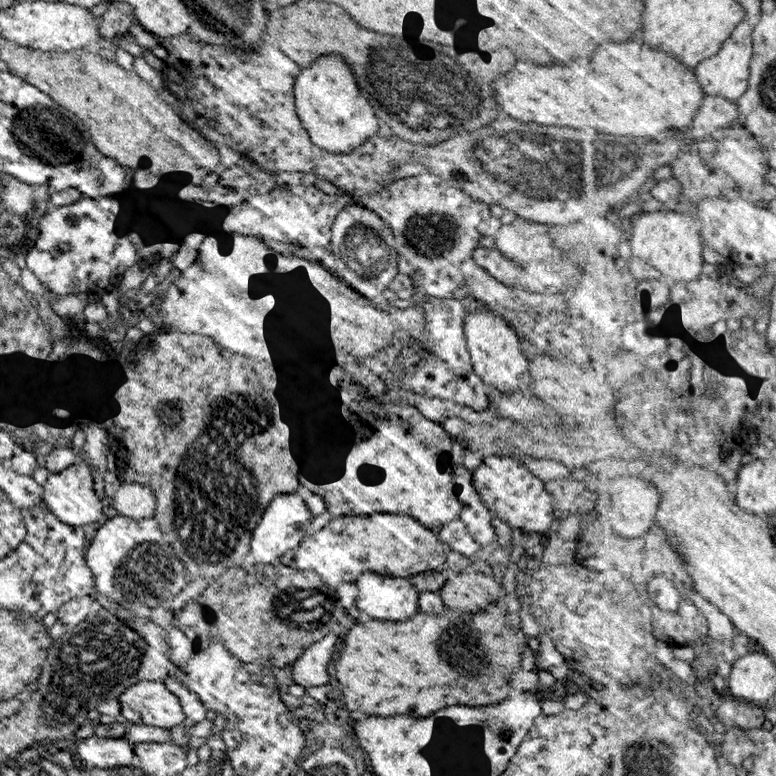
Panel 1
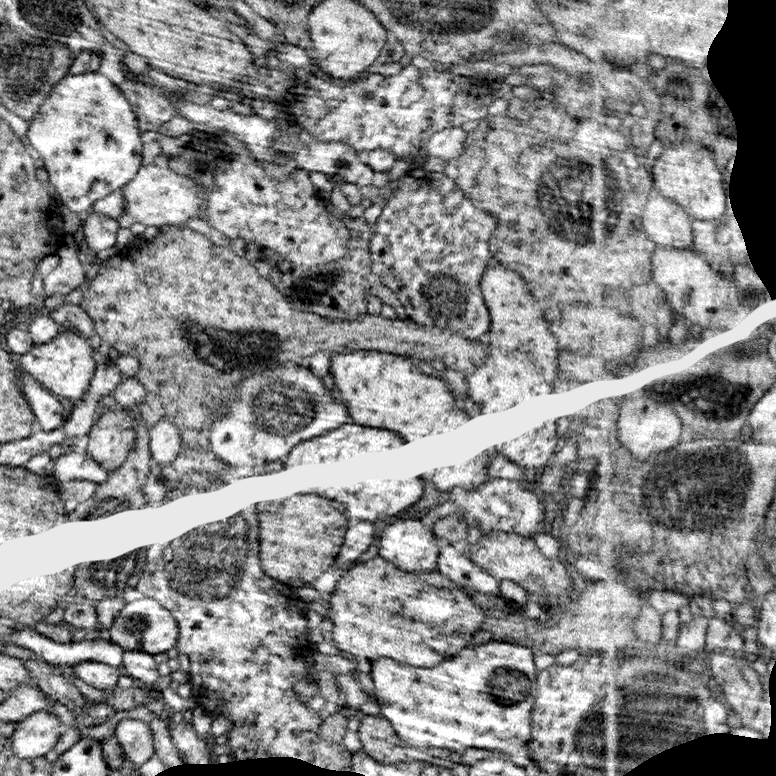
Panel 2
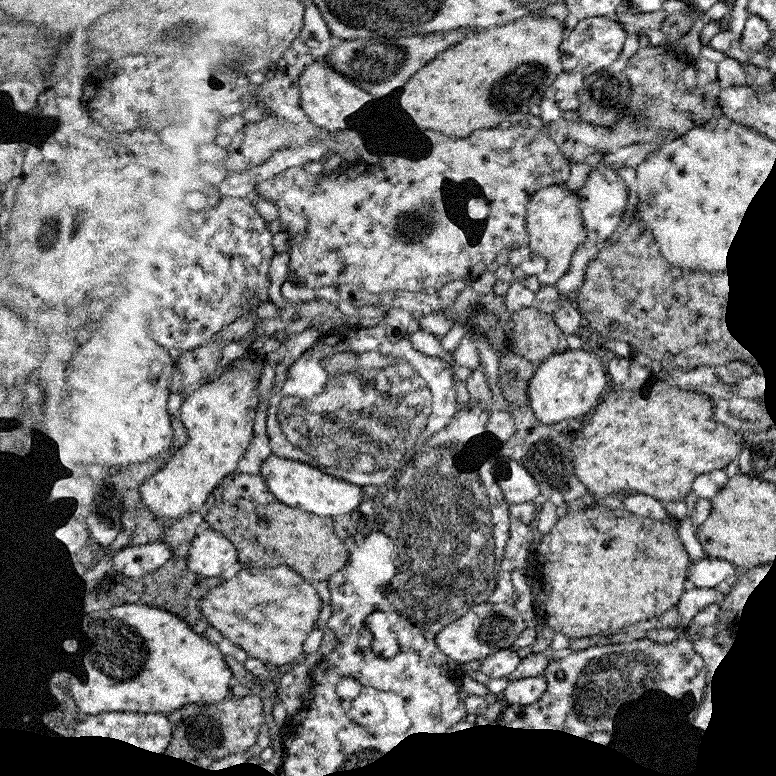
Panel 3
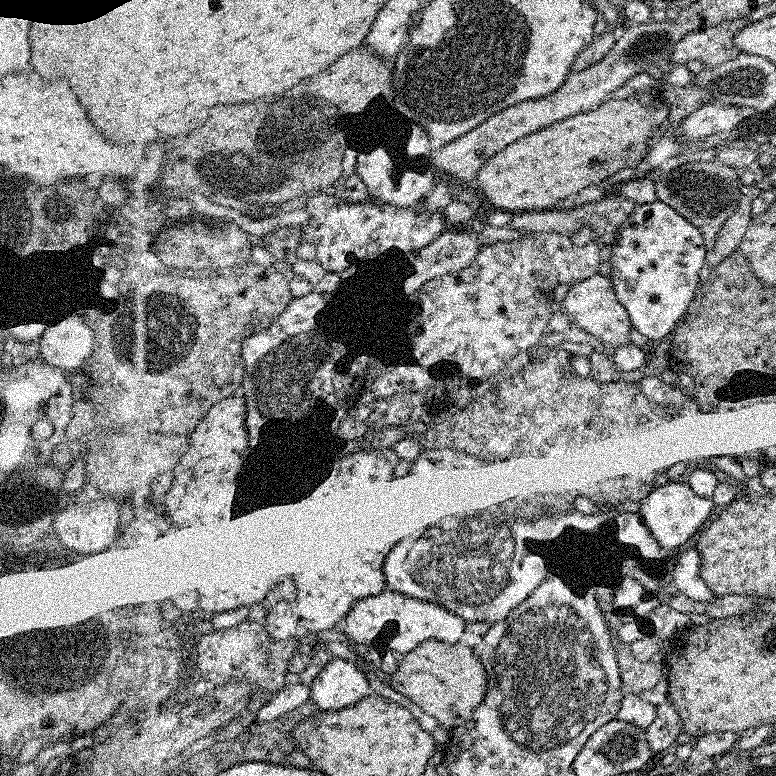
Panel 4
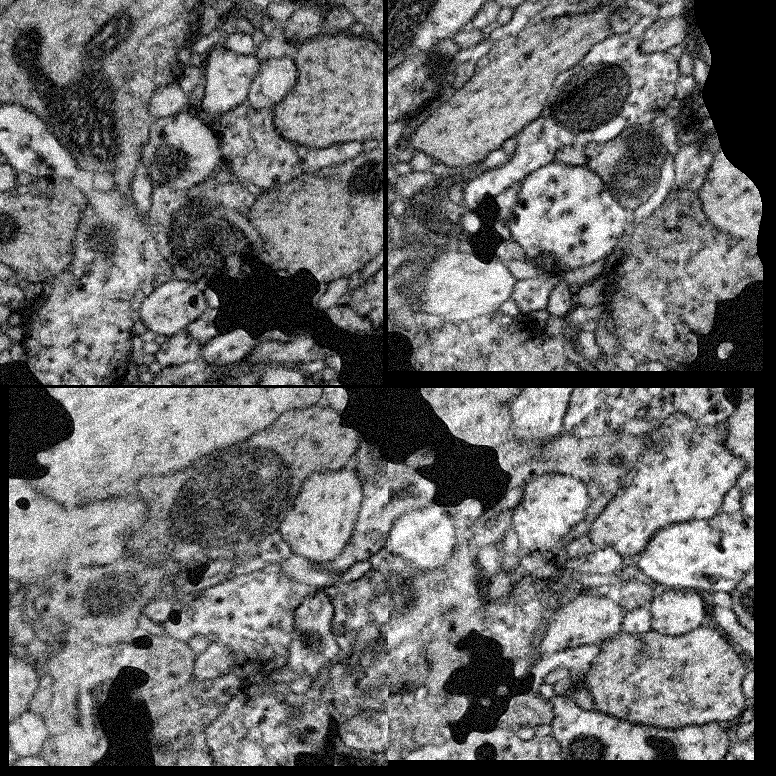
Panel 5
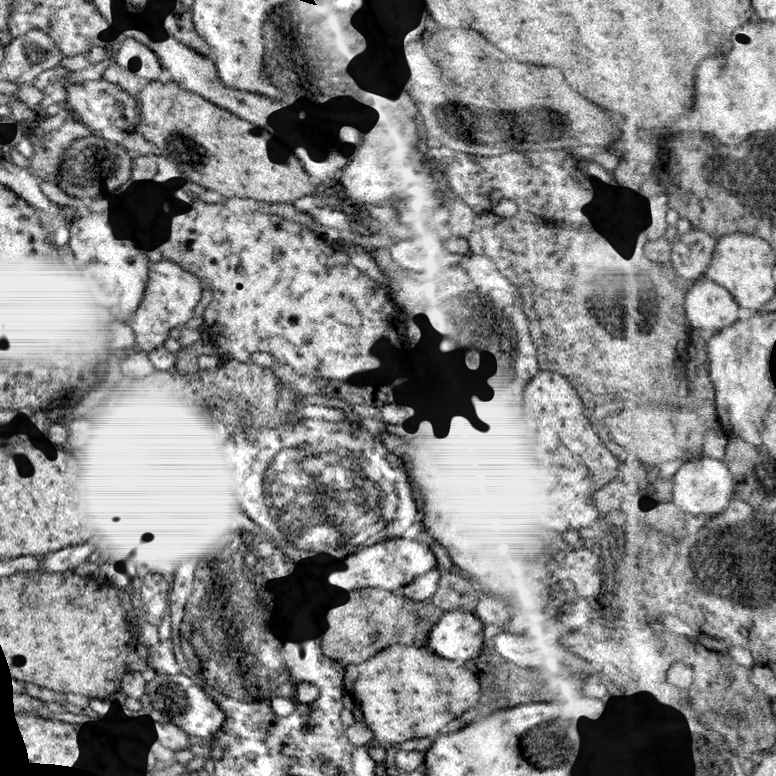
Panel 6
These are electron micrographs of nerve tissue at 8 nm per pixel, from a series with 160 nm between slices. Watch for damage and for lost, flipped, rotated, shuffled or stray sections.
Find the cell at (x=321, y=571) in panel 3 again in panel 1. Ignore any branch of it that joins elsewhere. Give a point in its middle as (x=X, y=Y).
(x=266, y=614)

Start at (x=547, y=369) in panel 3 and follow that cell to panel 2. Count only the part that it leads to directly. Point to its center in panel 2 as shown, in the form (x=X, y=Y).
(x=64, y=366)

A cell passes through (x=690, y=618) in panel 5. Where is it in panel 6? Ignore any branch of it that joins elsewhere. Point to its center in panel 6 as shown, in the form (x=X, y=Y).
(x=455, y=636)

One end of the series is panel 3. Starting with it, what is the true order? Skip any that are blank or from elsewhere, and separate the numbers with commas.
3, 6, 4, 2, 5, 1

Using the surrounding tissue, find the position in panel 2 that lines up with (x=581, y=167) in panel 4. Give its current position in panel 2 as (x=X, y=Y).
(x=154, y=44)

